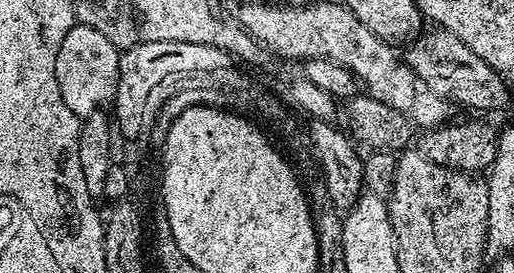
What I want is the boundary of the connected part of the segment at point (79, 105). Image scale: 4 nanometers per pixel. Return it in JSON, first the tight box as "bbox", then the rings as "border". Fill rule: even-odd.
{"bbox":[54,22,120,118],"border":[[[80,22],[71,26],[61,40],[57,58],[54,60],[57,88],[60,89],[61,100],[64,100],[71,112],[84,118],[93,111],[114,103],[119,79],[120,53],[120,49],[98,32],[97,28]]]}

